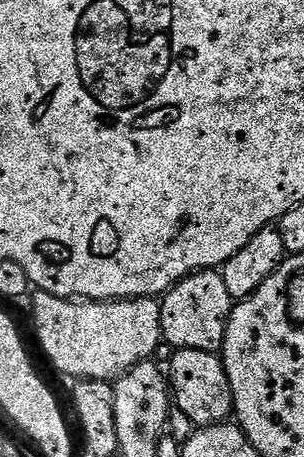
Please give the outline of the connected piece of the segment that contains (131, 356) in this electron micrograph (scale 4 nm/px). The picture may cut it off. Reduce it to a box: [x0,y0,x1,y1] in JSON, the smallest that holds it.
[34,292,163,381]

